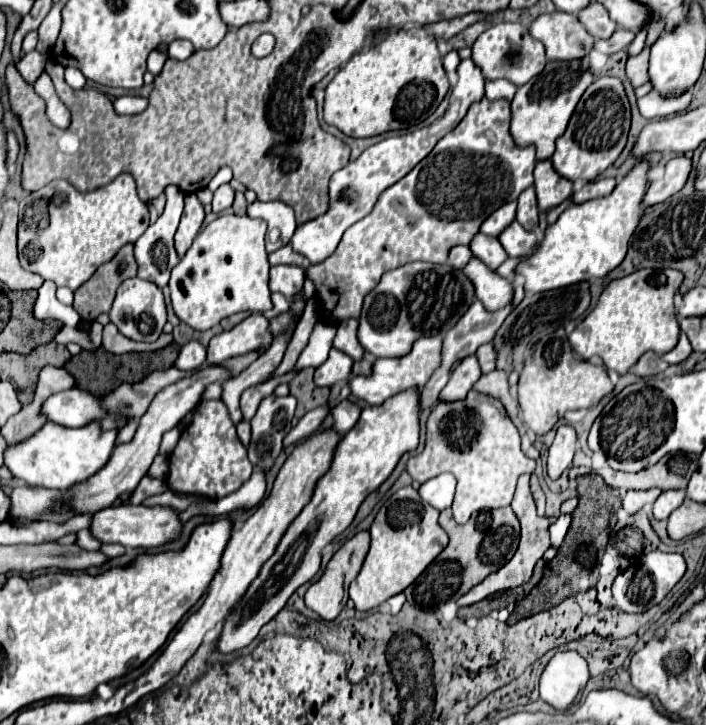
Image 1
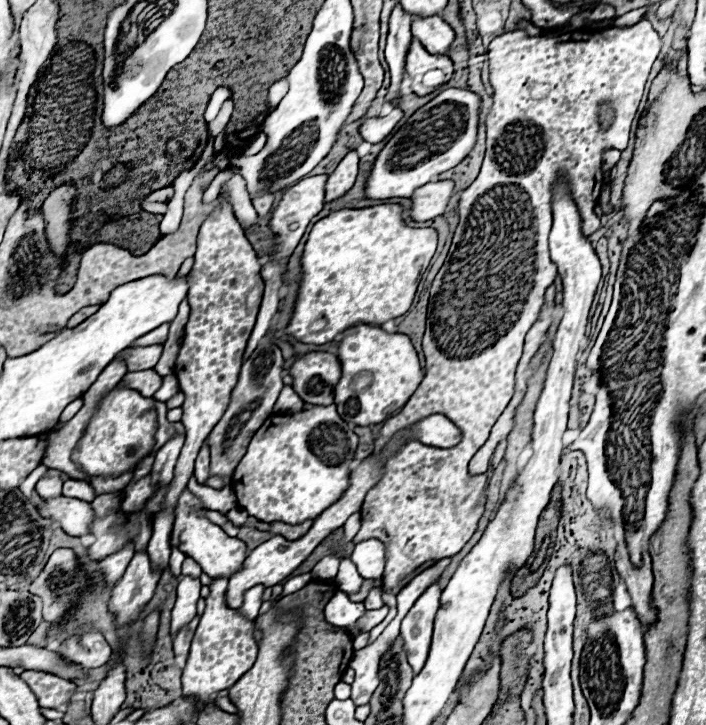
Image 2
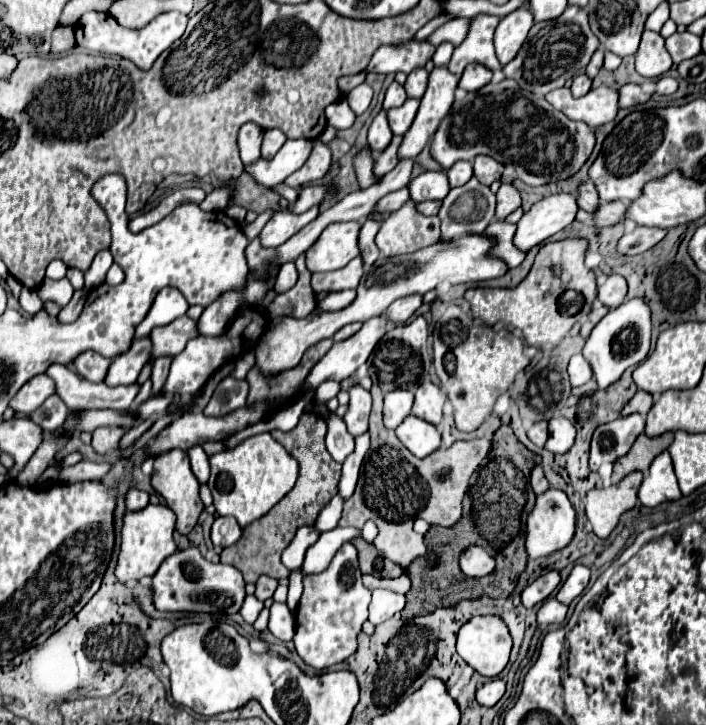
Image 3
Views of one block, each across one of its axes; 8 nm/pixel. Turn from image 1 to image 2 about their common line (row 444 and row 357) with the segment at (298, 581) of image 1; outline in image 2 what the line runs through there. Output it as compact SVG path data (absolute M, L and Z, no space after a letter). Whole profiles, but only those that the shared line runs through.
M354 324L348 328L338 342L338 360L342 364L342 376L334 392L338 414L358 426L380 424L396 414L424 378L410 338L406 334L388 334L376 326Z

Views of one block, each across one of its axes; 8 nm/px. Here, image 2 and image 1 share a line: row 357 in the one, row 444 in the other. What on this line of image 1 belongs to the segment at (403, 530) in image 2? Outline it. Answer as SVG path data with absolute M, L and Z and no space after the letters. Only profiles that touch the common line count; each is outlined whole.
M470 390L464 400L458 402L438 402L426 422L426 446L420 454L412 456L406 464L408 474L418 480L430 480L442 472L452 472L458 478L458 494L454 498L452 510L454 520L458 524L464 524L470 520L470 516L478 510L492 510L492 508L504 508L510 506L514 492L516 492L516 480L520 474L532 474L536 468L536 460L528 458L520 450L520 434L510 420L504 404L492 396L480 394L476 390Z

